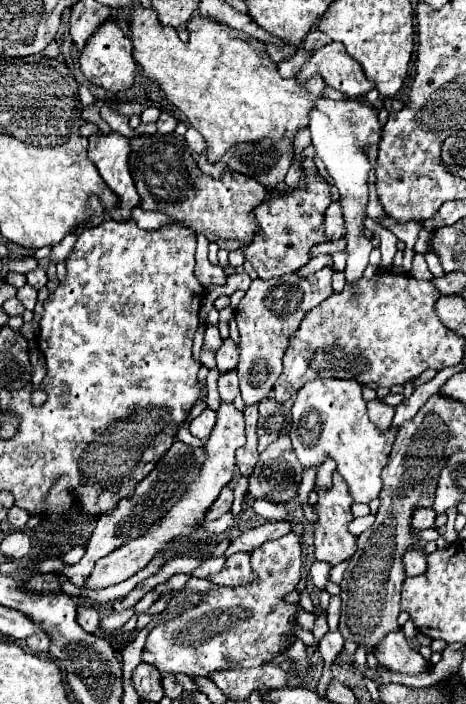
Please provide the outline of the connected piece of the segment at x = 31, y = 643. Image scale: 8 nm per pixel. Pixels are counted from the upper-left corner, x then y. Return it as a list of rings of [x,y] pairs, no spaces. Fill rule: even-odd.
[[[36,631],[34,635],[26,637],[26,645],[32,653],[46,653],[48,651],[48,637],[42,631]]]

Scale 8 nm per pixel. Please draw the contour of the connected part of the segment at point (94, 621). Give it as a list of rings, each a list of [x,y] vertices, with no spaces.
[[[80,603],[80,605],[78,605],[78,615],[76,615],[76,621],[78,621],[78,625],[80,625],[84,631],[88,631],[88,633],[92,633],[92,631],[100,625],[98,611],[96,611],[94,607],[86,605],[86,603]]]

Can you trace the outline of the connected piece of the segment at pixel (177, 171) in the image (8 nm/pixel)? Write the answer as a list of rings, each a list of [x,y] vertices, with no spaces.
[[[136,135],[130,139],[130,157],[128,157],[128,167],[130,167],[130,175],[134,179],[136,191],[140,195],[140,207],[142,209],[156,209],[162,211],[170,217],[174,217],[176,221],[180,221],[182,225],[190,227],[196,233],[202,233],[208,241],[218,243],[222,249],[232,251],[232,249],[242,249],[246,243],[252,241],[252,237],[256,235],[256,231],[260,227],[256,227],[256,219],[252,215],[254,207],[260,203],[260,195],[266,195],[266,187],[256,183],[256,179],[248,179],[240,173],[234,171],[226,171],[222,173],[222,179],[216,181],[210,175],[204,175],[190,149],[186,147],[184,141],[176,139],[174,135]]]

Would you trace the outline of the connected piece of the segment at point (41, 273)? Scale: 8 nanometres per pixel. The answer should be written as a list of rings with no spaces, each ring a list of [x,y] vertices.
[[[34,269],[32,273],[28,273],[26,275],[28,277],[28,283],[34,287],[34,289],[40,289],[40,287],[44,287],[46,283],[48,283],[48,277],[46,277],[46,271],[44,269]]]

